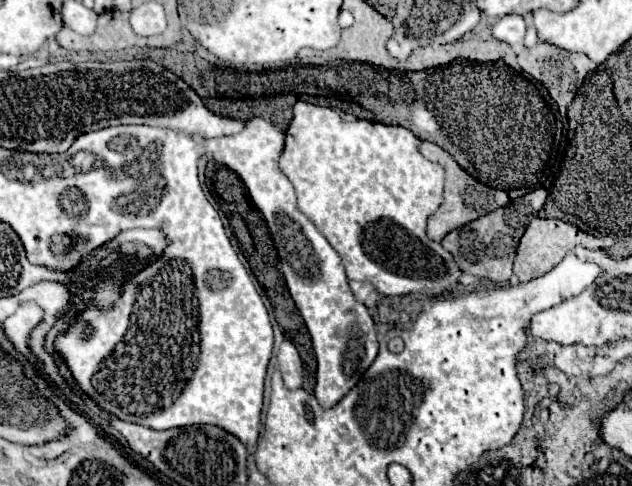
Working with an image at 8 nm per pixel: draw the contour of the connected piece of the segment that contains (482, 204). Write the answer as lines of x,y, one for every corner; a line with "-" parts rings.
422,142
420,144
420,152
432,160
438,162
446,168
446,184
444,184
444,202
440,204
440,208
436,210
436,214
430,216
428,220
428,236
434,242
442,242
442,238
452,232
454,228
460,228
472,220
478,220
484,214
494,212
496,208
506,206
510,200
516,200
518,196
522,196
522,192
498,192
494,188
488,188
484,184
480,184
478,180
472,180
472,176
468,176
458,164
456,160
452,160
452,156
448,156
448,152
444,152
440,146
432,144
432,142

